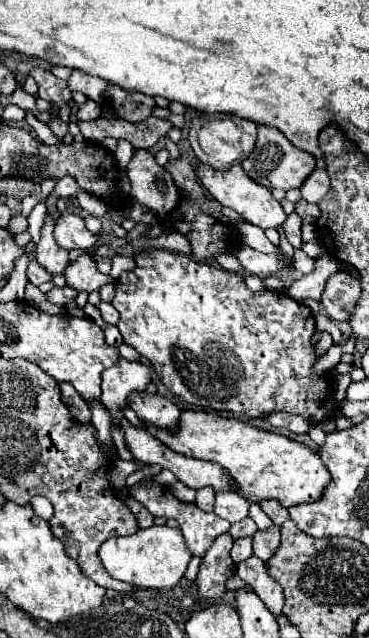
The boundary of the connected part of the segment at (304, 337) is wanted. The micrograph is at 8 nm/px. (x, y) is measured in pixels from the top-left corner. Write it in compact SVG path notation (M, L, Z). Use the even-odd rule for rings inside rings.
M168 250L138 254L136 268L122 274L114 286L116 296L112 306L120 312L116 326L124 344L148 358L160 382L184 402L202 410L234 412L248 418L290 412L304 416L310 424L336 416L338 402L330 376L312 372L316 352L310 344L310 336L316 330L316 320L308 306L286 294L270 290L252 292L242 274L228 272L208 262L194 262L188 256Z

